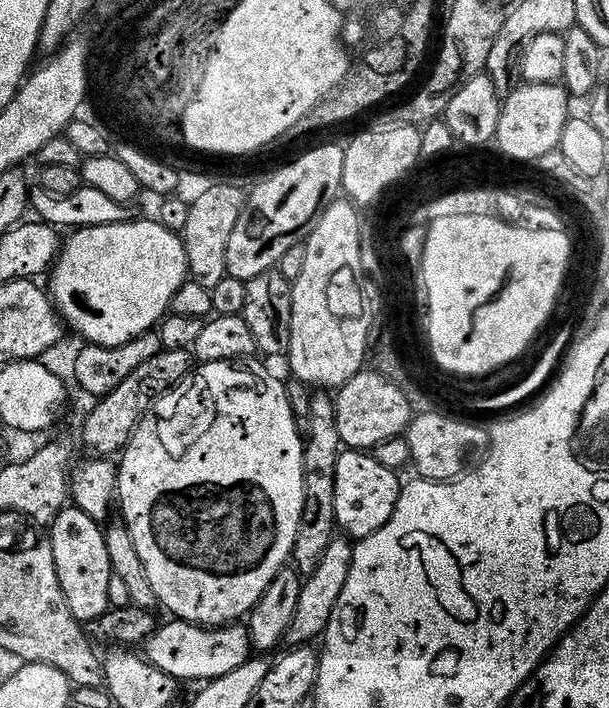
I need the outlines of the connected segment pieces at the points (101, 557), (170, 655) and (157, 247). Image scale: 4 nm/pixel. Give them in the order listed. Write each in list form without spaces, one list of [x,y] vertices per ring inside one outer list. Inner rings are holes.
[[[65,506],[53,517],[50,529],[54,570],[70,610],[81,622],[97,619],[110,608],[108,587],[114,584],[110,554],[106,554],[104,528],[80,508]]]
[[[172,618],[169,621],[166,624],[161,623],[145,641],[144,656],[177,680],[198,679],[199,682],[206,682],[236,669],[251,657],[251,636],[245,625],[212,627],[192,624],[179,618]]]
[[[129,218],[120,224],[77,228],[69,231],[67,236],[50,268],[52,277],[46,283],[46,288],[63,323],[71,331],[73,328],[76,331],[73,333],[84,342],[98,346],[118,346],[149,331],[164,319],[173,307],[171,304],[176,291],[183,286],[184,280],[189,279],[183,239],[177,233],[163,228],[155,219]]]

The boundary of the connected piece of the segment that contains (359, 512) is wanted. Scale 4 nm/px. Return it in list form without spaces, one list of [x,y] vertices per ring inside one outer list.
[[[341,451],[334,466],[334,514],[337,529],[345,537],[369,536],[385,524],[400,497],[402,480],[396,476],[399,475],[393,469],[382,466],[367,451]]]

